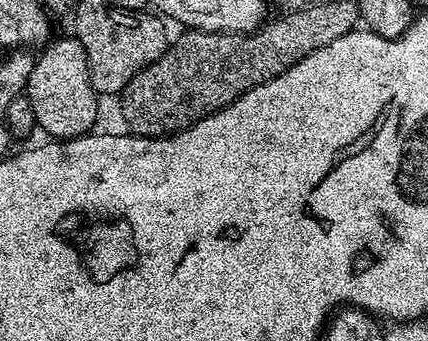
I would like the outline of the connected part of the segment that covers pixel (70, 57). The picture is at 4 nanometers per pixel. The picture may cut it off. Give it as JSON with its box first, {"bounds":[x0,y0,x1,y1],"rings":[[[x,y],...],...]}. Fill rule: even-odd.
{"bounds":[26,34,98,140],"rings":[[[72,34],[55,40],[43,45],[41,52],[44,53],[36,56],[26,95],[34,110],[36,128],[40,132],[49,132],[49,137],[57,140],[72,140],[75,136],[89,135],[97,127],[98,93],[90,82],[88,59],[86,50],[82,50],[82,42],[78,42]]]}

